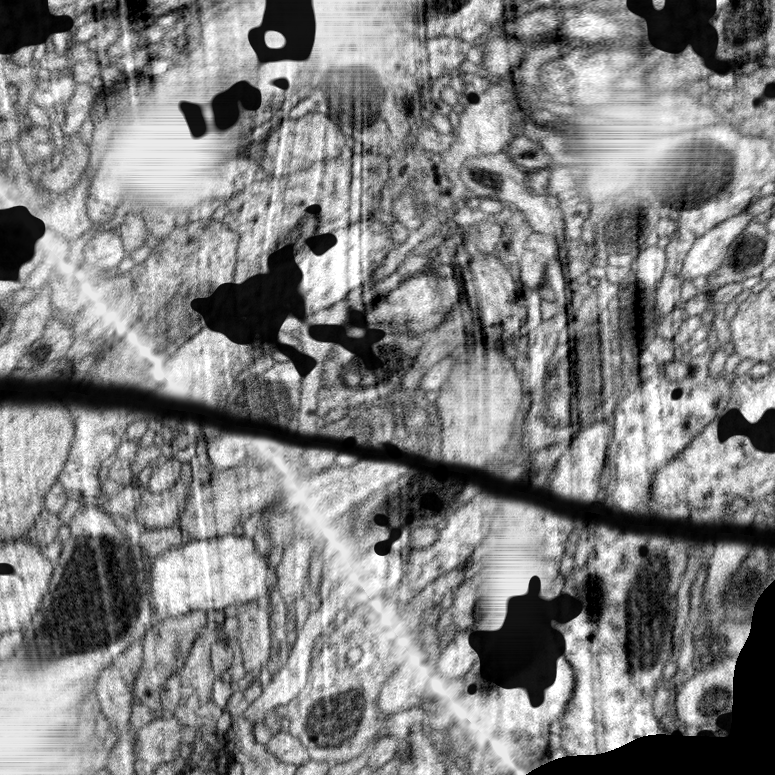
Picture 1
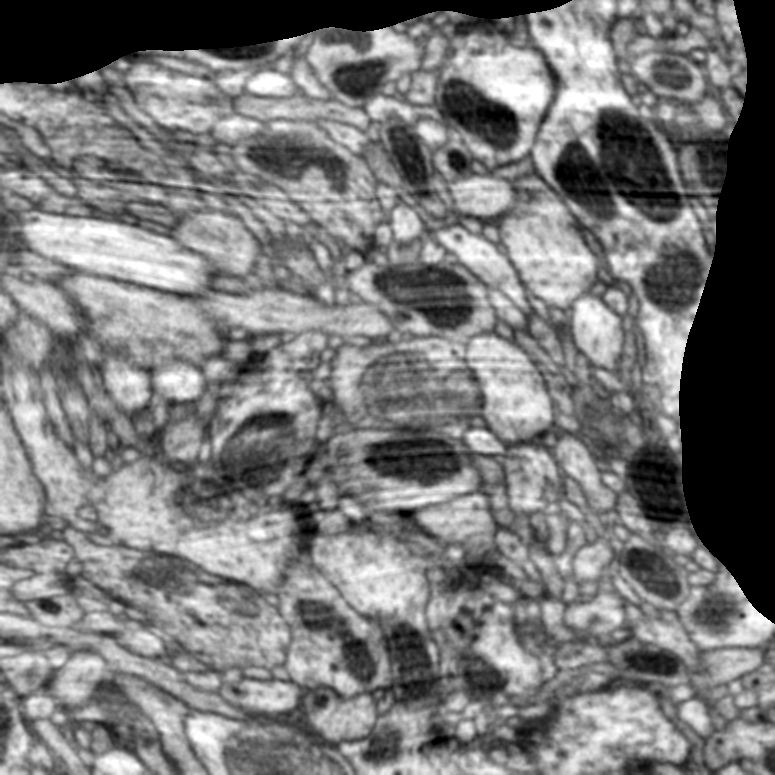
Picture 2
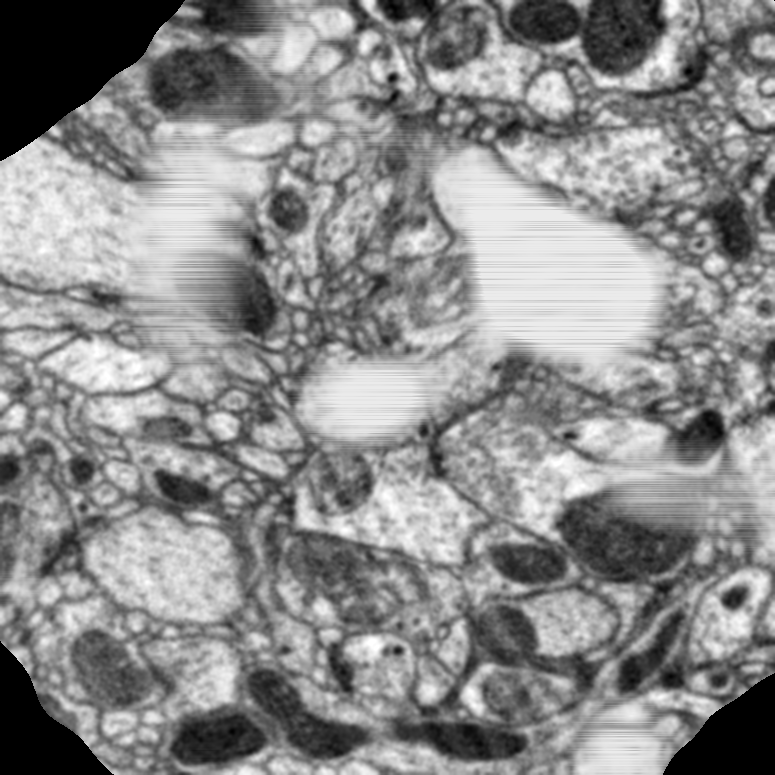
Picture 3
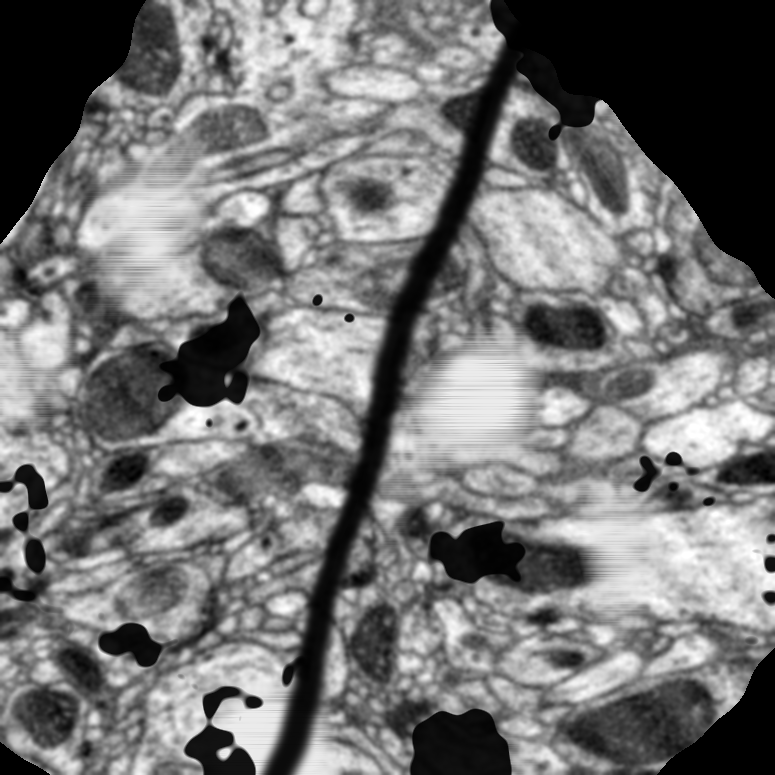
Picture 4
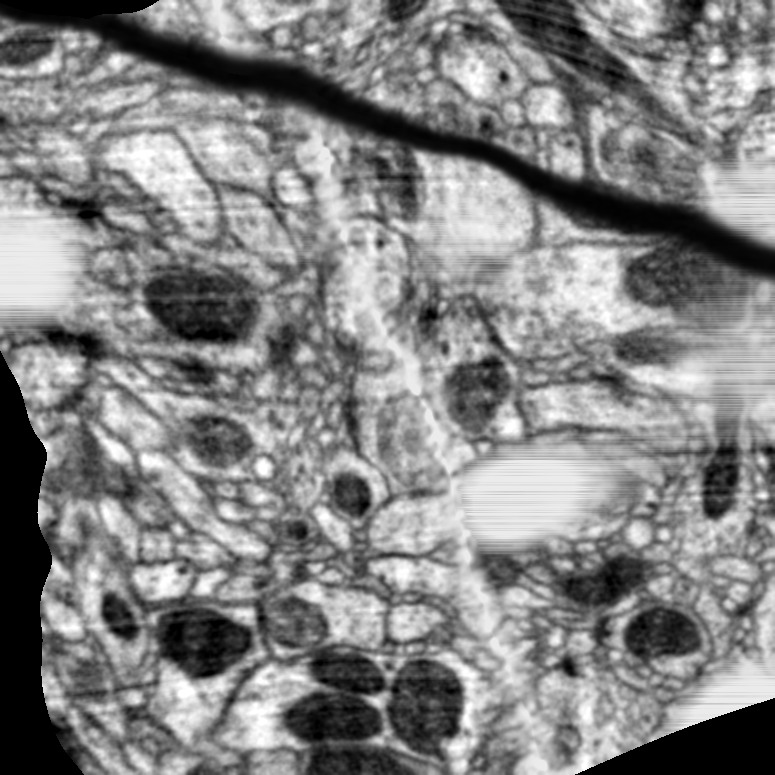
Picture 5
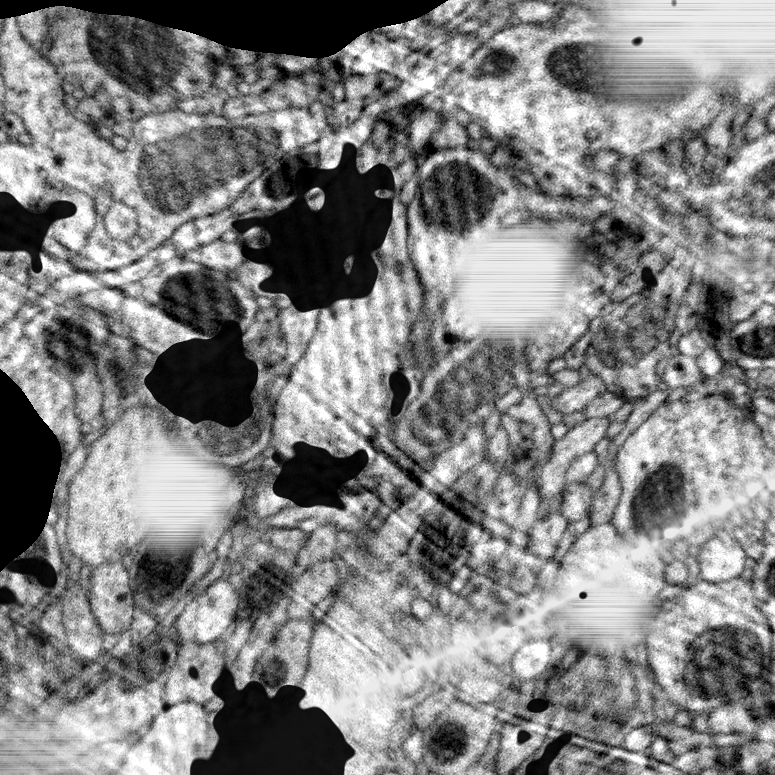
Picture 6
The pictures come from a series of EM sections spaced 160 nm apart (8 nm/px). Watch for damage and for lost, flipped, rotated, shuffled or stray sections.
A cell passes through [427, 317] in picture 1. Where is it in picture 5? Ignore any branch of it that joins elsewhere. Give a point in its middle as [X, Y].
[595, 404]

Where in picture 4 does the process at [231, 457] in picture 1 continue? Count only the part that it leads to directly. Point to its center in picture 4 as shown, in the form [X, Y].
[557, 406]

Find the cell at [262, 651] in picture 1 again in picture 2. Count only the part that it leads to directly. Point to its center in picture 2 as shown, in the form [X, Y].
[221, 238]

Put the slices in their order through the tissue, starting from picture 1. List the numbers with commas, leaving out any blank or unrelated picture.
1, 2, 5, 3, 4, 6

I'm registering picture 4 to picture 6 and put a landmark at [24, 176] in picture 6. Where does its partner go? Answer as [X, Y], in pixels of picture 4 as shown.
[313, 19]

